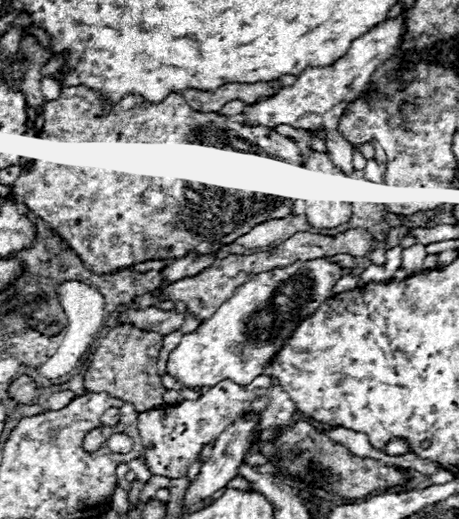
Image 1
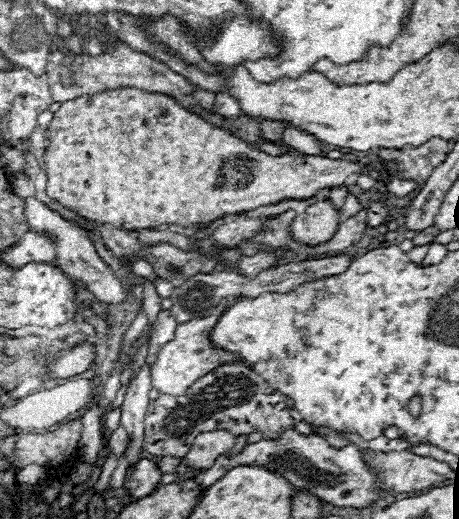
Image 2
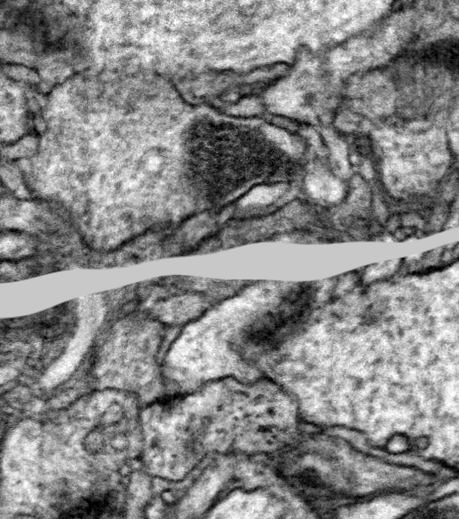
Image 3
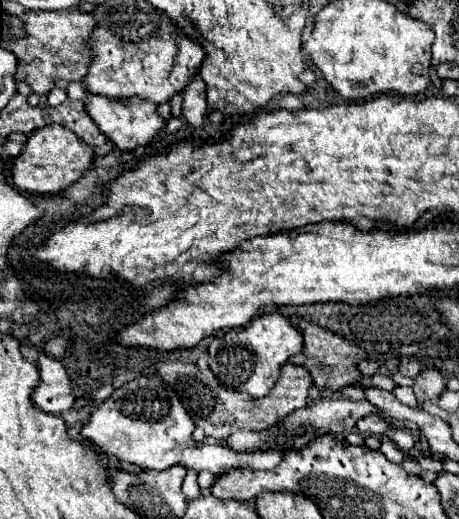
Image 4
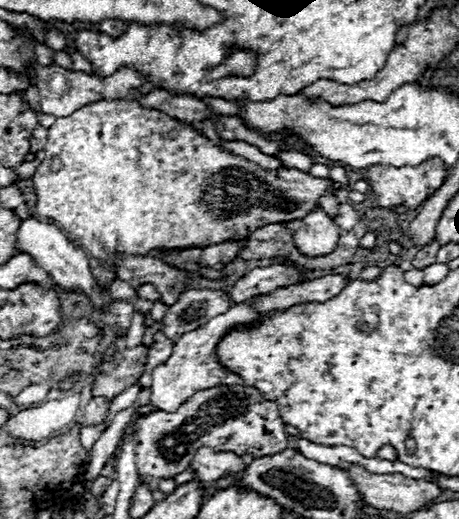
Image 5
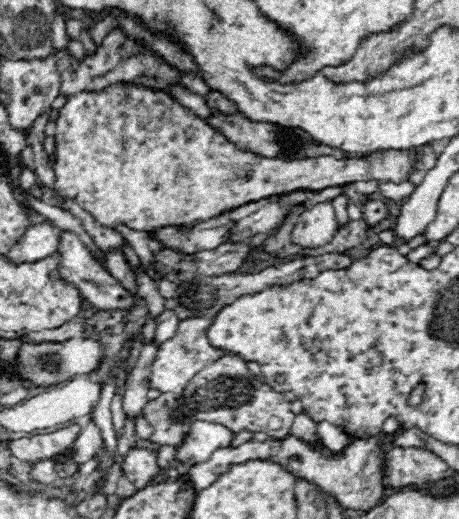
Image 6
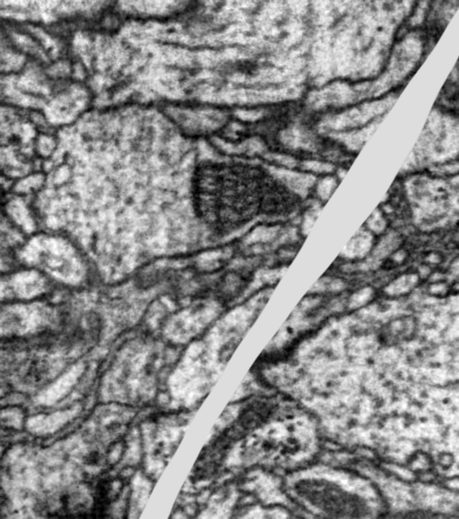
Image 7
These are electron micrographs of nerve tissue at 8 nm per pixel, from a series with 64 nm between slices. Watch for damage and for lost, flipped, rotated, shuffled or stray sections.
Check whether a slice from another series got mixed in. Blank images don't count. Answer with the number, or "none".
4

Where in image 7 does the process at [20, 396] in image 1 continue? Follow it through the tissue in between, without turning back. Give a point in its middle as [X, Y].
[13, 417]

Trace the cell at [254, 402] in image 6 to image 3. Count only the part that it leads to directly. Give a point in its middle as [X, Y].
[259, 419]

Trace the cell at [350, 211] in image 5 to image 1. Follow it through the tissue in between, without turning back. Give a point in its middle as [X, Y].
[316, 102]

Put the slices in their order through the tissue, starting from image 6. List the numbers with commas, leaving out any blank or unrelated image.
6, 2, 5, 7, 3, 1

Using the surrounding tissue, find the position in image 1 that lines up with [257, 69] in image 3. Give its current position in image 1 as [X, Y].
[261, 78]

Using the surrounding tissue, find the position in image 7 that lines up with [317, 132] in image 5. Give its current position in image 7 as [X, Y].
[319, 131]

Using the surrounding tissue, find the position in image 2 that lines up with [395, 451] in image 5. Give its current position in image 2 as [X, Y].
[401, 432]

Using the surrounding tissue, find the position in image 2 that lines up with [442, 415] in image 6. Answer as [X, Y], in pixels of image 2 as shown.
[444, 420]

